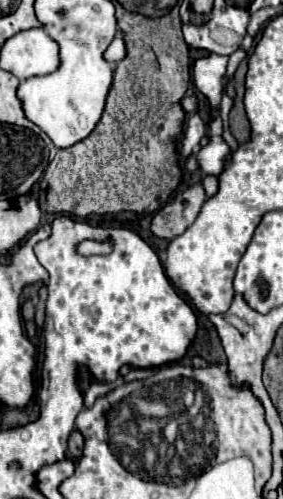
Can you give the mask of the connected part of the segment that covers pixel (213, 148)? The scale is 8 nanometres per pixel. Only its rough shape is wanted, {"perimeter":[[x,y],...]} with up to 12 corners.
{"perimeter":[[222,121],[210,123],[208,143],[196,153],[204,175],[220,177],[232,157]]}

